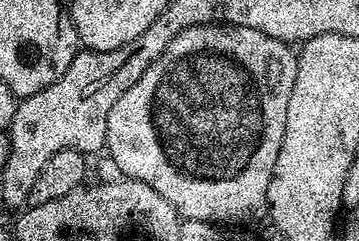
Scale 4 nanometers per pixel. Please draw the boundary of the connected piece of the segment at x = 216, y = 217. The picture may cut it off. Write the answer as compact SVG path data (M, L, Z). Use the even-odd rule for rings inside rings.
M210 24L208 26L192 26L167 48L149 65L147 72L111 104L111 116L107 116L107 136L105 146L113 157L115 165L121 169L120 173L126 178L134 178L143 184L151 184L167 204L177 209L182 219L190 222L212 222L214 224L249 224L256 218L266 217L269 201L267 200L267 184L271 184L271 172L275 172L275 156L279 156L279 144L283 144L283 132L287 124L287 100L291 100L291 88L295 84L297 71L297 54L286 43L275 40L263 32L255 32L255 28L242 26L227 26L224 24Z

